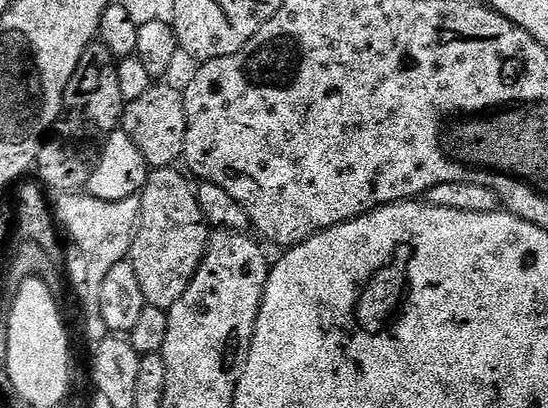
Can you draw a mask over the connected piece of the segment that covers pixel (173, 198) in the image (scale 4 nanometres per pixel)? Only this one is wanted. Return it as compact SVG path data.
M174 168L151 169L146 187L140 195L142 215L138 217L138 231L134 233L134 243L130 245L128 255L128 261L136 272L136 280L140 280L140 292L144 292L146 304L167 312L174 307L176 300L180 300L180 296L184 296L184 292L188 292L202 257L206 255L206 246L212 233L206 217L202 215L195 189L186 183L187 175L177 174L176 171Z

